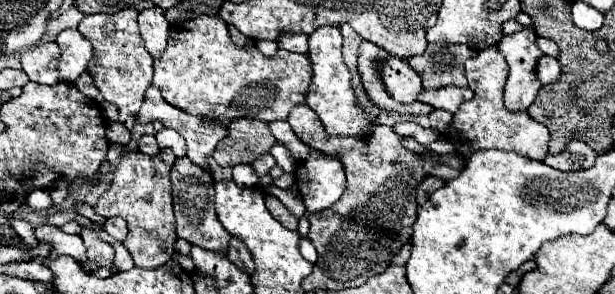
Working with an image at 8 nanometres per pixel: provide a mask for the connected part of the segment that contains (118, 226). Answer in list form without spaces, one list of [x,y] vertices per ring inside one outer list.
[[[109,218],[109,220],[103,224],[103,228],[105,228],[105,232],[107,232],[109,236],[113,236],[113,238],[119,240],[119,242],[123,242],[125,236],[127,236],[127,222],[125,222],[123,218]]]

